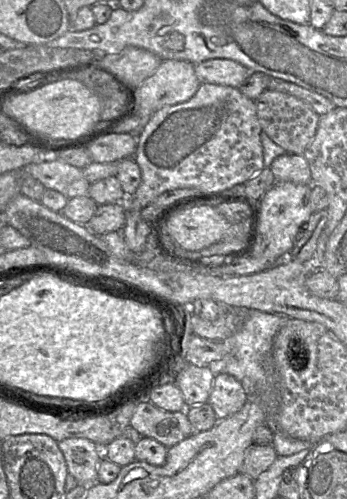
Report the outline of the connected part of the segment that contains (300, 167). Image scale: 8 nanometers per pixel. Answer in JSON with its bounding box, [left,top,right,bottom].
[271,152,312,185]

